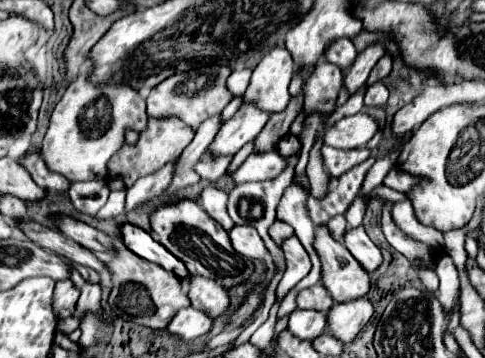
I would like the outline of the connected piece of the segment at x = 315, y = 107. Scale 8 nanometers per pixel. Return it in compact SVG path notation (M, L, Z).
M317 64L311 76L305 80L305 112L331 112L335 108L341 86L343 72L337 64Z

